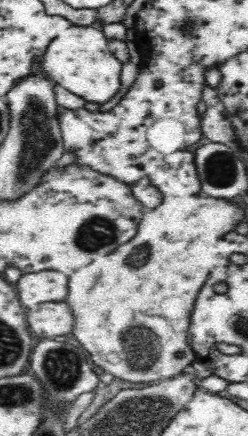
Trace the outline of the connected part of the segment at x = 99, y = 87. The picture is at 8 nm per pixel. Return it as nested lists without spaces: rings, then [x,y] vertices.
[[[73,25],[51,41],[41,61],[43,71],[53,84],[62,85],[88,102],[104,104],[115,96],[121,85],[122,64],[110,50],[109,43],[103,31],[95,27]]]

